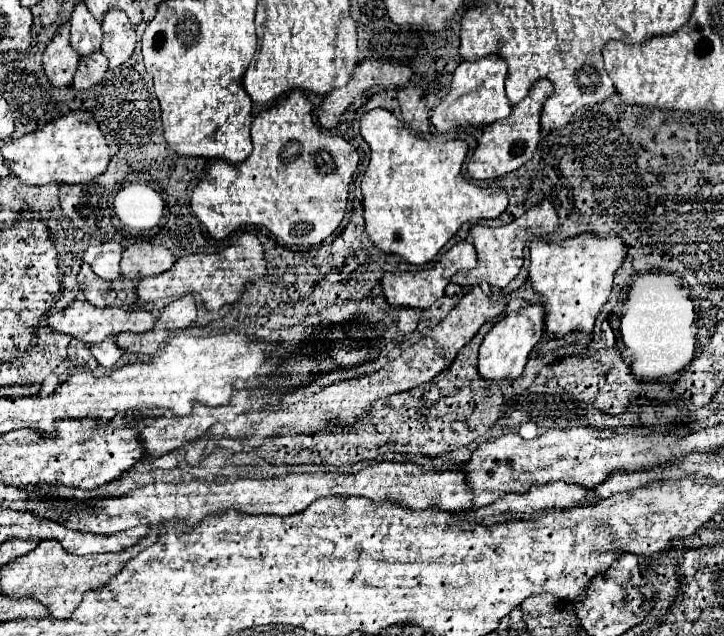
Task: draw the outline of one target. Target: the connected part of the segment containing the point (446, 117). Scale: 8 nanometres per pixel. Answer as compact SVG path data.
M489 55L473 63L467 61L461 63L453 73L453 83L447 97L433 109L431 123L435 125L435 129L441 133L457 127L483 129L495 121L507 119L513 109L505 95L505 77L507 77L507 63L495 55Z

